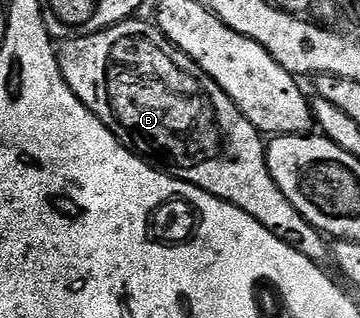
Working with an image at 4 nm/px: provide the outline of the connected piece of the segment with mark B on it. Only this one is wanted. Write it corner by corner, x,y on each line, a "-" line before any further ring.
129,18
102,32
95,32
89,36
80,36
76,40
67,41
67,43
59,49
60,69
66,78
66,82
70,86
70,90
74,90
76,97
78,97
78,99
131,150
131,152
144,157
149,164
159,168
162,172
168,173
169,176
172,176
176,180
185,180
187,184
193,184
195,188
201,188
203,192
208,192
212,196
226,201
228,204
233,204
238,210
250,214
250,218
254,218
259,224
266,226
266,230
270,230
279,240
286,242
306,258
317,262
324,262
324,259
327,261
330,256
329,241
325,239
314,225
310,222
306,222
306,218
302,218
302,214
298,214
298,210
294,210
290,198
286,198
286,194
282,194
282,190
278,190
276,176
268,162
265,137
246,119
242,114
242,110
238,110
236,103
232,101
232,99
228,97
228,95
226,95
226,93
224,93
186,53
182,50
178,50
178,46
174,46
161,34
160,29
156,27
155,23
148,21
147,24
146,21
138,19
139,18

